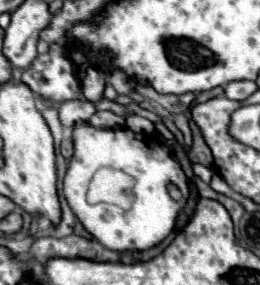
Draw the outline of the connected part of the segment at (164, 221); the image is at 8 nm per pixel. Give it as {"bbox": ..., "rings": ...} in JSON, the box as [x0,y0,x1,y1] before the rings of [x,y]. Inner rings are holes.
{"bbox":[64,122,190,252],"rings":[[[86,122],[74,126],[72,138],[74,156],[64,178],[64,196],[78,220],[82,222],[82,226],[94,236],[94,240],[98,240],[102,246],[110,250],[142,252],[158,246],[174,230],[176,218],[184,210],[186,200],[190,196],[186,174],[180,168],[180,164],[172,158],[170,148],[156,138],[146,140],[144,136],[134,134],[130,128],[94,128]],[[100,168],[122,170],[134,178],[134,186],[126,190],[126,194],[134,196],[130,210],[122,210],[112,204],[88,204],[86,192],[94,172]],[[170,182],[180,188],[180,200],[170,198]]]}

